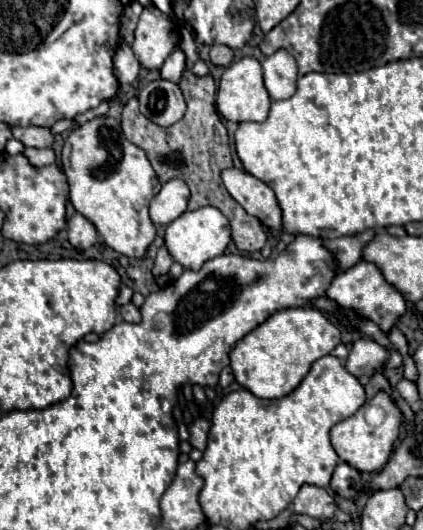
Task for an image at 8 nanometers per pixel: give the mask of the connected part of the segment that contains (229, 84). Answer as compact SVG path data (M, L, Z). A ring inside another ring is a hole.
M241 58L233 62L221 76L219 88L217 88L217 112L229 120L229 122L263 122L269 114L271 98L263 86L263 70L261 64L255 58Z

